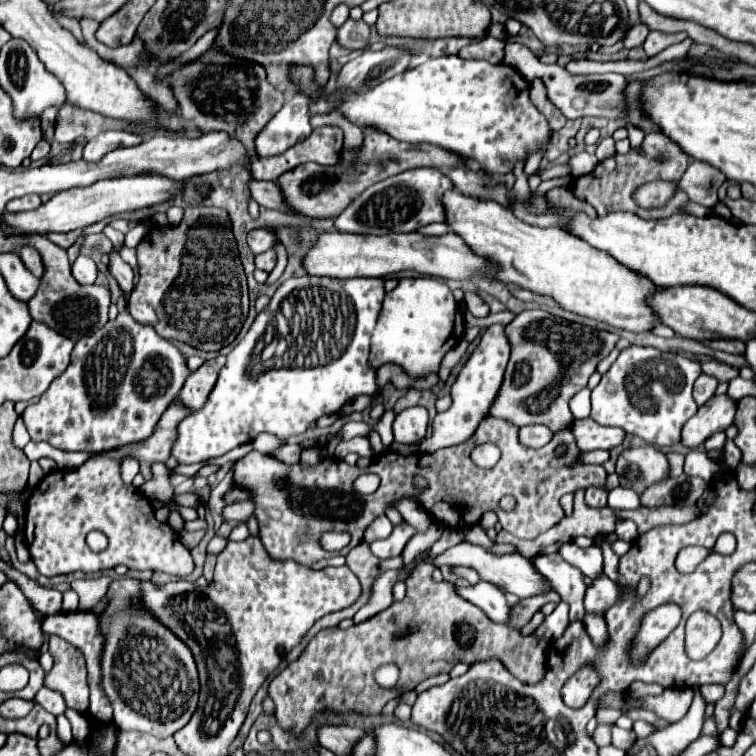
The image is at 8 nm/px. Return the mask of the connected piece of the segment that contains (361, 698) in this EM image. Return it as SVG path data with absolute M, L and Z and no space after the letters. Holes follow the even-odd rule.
M422 562L414 568L412 576L406 580L406 596L400 602L394 602L388 610L382 614L354 624L346 630L326 628L318 632L304 652L294 660L288 662L284 672L280 672L270 682L270 698L276 704L276 718L282 728L290 730L294 736L298 736L312 720L314 712L320 712L324 708L332 708L334 712L364 712L364 714L380 714L388 700L402 696L408 690L414 690L414 686L430 676L450 672L454 664L466 662L474 664L478 660L486 658L498 658L520 682L524 684L538 684L546 672L546 642L536 642L532 636L522 636L516 630L508 630L508 626L500 626L498 622L492 622L478 606L466 602L454 592L454 586L450 582L434 582L432 573L434 566L430 562ZM384 664L396 664L400 668L400 678L392 690L382 690L382 686L376 684L374 672L376 668Z

